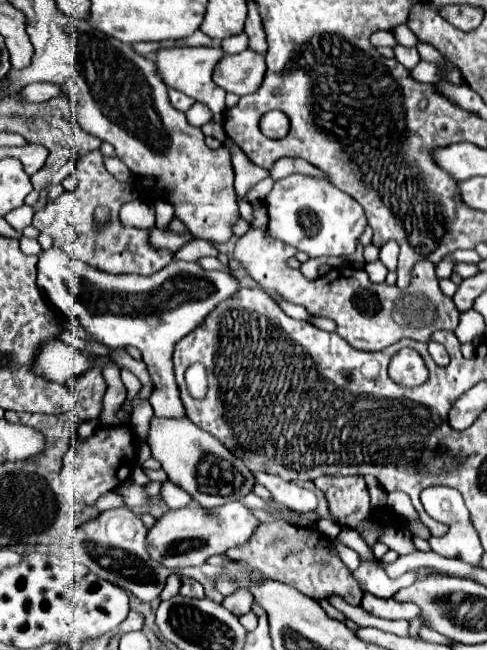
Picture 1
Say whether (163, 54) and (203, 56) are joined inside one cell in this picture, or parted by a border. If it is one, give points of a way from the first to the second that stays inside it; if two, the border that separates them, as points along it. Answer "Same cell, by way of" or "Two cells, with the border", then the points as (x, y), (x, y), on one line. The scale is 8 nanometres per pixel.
Same cell, by way of (183, 64)

